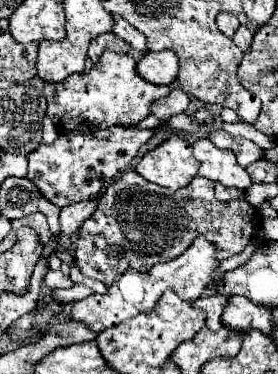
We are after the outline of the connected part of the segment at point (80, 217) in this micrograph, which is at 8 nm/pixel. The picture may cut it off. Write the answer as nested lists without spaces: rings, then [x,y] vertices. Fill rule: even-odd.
[[[90,197],[88,201],[78,201],[78,203],[72,203],[72,205],[60,209],[60,227],[62,227],[60,249],[70,249],[72,235],[96,211],[96,205],[98,205],[98,201],[94,197]]]

